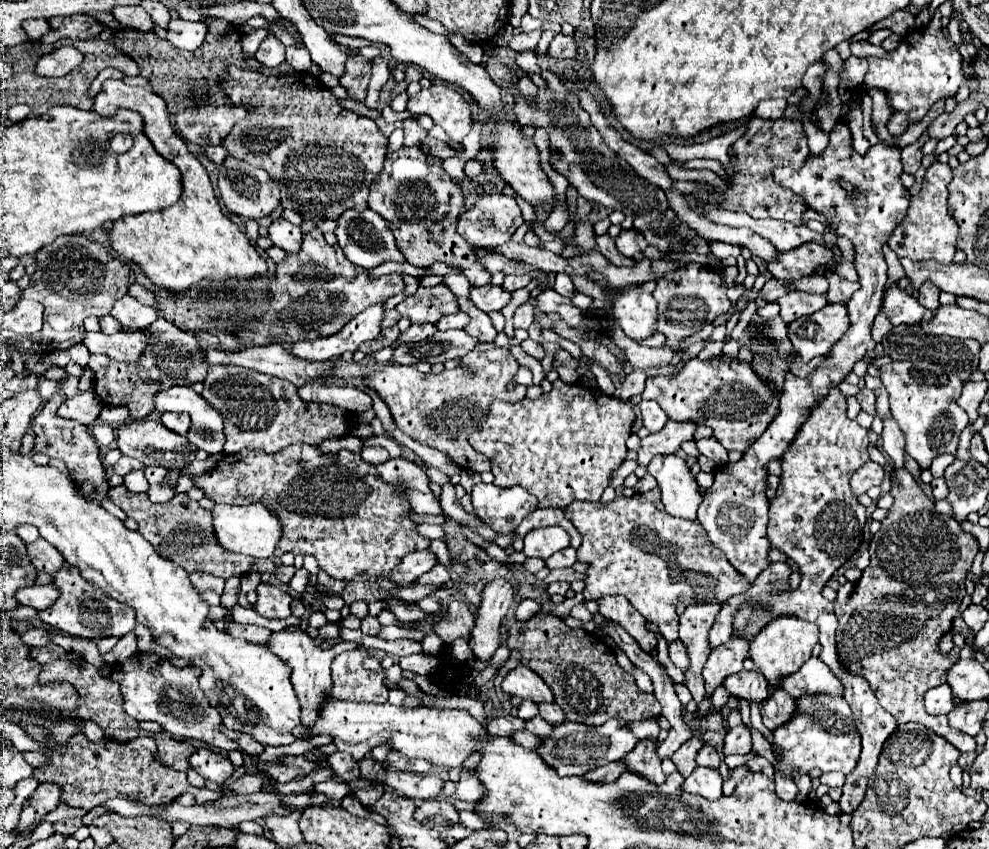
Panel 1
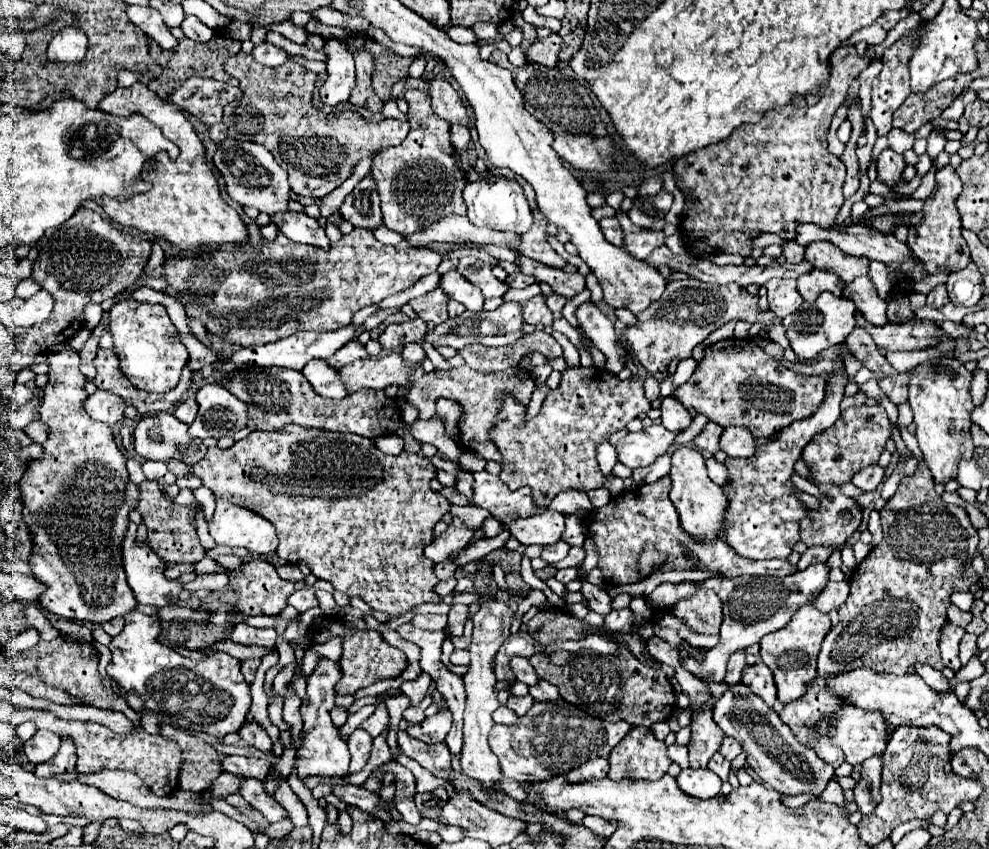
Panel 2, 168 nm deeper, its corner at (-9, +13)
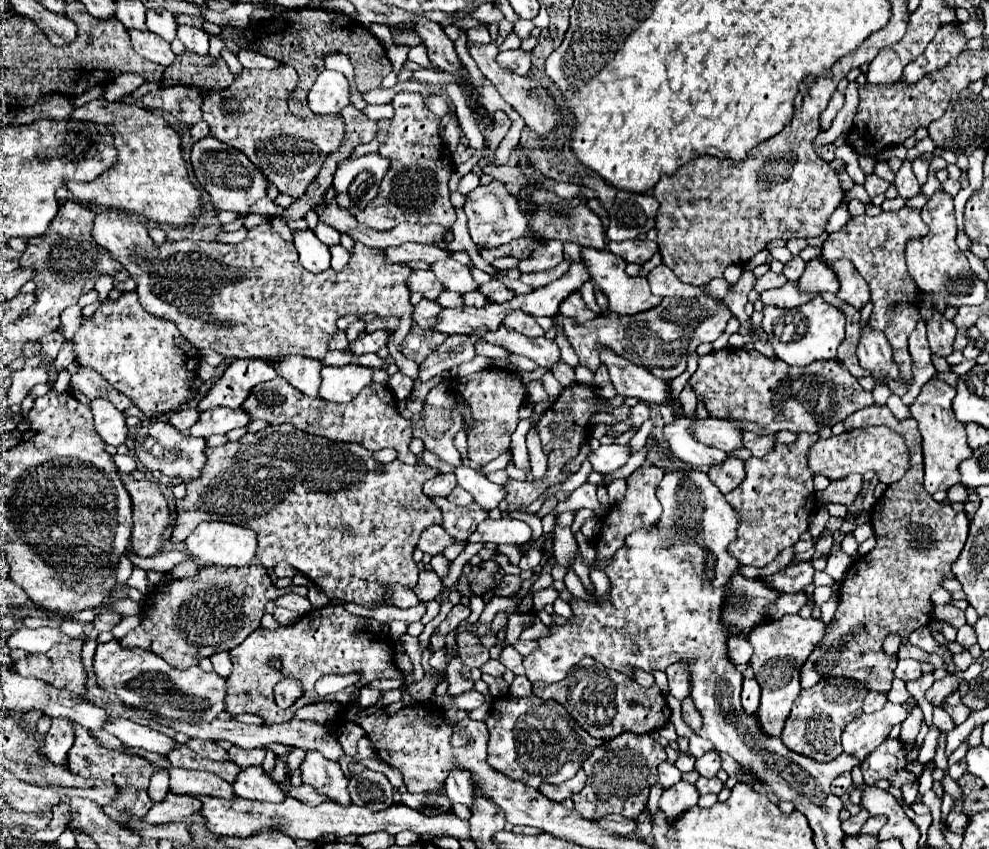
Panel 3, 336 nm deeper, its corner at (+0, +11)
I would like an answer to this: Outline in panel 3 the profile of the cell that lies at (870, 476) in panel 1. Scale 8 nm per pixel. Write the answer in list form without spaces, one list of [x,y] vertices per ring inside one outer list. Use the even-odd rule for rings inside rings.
[[[848,475],[846,479],[832,481],[824,491],[820,491],[816,495],[822,501],[826,499],[826,503],[842,503],[842,505],[850,507],[856,501],[856,497],[860,495],[862,489],[864,489],[862,475]]]

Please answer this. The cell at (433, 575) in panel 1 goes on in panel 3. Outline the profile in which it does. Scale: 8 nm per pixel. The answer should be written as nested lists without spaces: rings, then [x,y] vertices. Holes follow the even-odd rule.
[[[422,569],[420,571],[420,579],[414,587],[414,593],[418,595],[420,601],[432,601],[436,599],[440,593],[442,593],[442,579],[434,573],[434,571],[428,571],[428,569]]]

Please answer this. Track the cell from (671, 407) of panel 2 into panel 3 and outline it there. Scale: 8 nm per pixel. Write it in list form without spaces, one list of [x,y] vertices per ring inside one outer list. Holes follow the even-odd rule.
[[[674,417],[672,423],[664,425],[664,441],[670,445],[670,451],[678,459],[690,463],[694,469],[700,469],[700,467],[706,469],[706,467],[712,467],[714,463],[722,463],[722,459],[726,459],[726,453],[696,441],[690,427],[692,427],[692,421],[682,417]]]

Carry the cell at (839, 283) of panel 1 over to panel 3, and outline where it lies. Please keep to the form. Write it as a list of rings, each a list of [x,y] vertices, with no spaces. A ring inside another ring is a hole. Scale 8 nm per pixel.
[[[866,323],[860,329],[860,341],[856,347],[856,355],[860,359],[860,365],[872,373],[876,381],[886,383],[886,377],[898,379],[898,367],[892,363],[892,347],[886,339],[886,335],[870,323]]]

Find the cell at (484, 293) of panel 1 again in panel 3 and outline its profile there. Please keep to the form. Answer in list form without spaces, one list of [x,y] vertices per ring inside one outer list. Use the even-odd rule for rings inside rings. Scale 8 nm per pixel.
[[[456,259],[436,261],[430,265],[430,269],[436,273],[438,281],[442,281],[442,285],[446,285],[448,291],[456,291],[456,293],[478,291],[478,283],[474,281],[470,267],[458,263]]]

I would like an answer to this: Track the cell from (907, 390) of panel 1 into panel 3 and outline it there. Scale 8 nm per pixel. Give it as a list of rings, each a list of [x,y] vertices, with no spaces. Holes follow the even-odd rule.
[[[930,379],[916,401],[910,405],[912,417],[918,421],[918,431],[922,435],[922,451],[924,451],[924,489],[932,495],[936,491],[946,491],[948,487],[960,483],[958,465],[972,455],[972,449],[966,441],[964,425],[954,417],[952,399],[956,389],[942,379]]]

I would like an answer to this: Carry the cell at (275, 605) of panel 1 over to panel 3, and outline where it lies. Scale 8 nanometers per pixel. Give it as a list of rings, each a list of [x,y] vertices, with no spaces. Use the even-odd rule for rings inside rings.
[[[260,565],[202,567],[194,577],[174,579],[160,587],[160,591],[152,589],[142,605],[142,623],[122,637],[120,643],[130,649],[140,647],[152,651],[176,669],[186,669],[196,665],[200,657],[210,657],[216,651],[230,651],[240,645],[260,627],[266,603],[290,592],[306,597],[308,588],[290,585],[279,589],[272,583],[268,571]]]

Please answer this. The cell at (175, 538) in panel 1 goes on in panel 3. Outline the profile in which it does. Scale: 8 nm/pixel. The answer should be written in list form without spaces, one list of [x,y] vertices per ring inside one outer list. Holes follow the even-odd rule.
[[[120,475],[130,497],[134,511],[132,527],[132,547],[140,557],[154,557],[164,547],[164,531],[170,525],[168,503],[158,487],[150,479],[136,481],[130,475]]]

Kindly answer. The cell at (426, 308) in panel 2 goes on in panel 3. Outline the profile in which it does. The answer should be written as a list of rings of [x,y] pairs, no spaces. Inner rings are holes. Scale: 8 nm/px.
[[[418,325],[412,327],[412,331],[406,335],[402,343],[402,353],[416,363],[422,363],[428,353],[432,353],[442,341],[446,339],[444,333],[434,331],[434,329],[422,329]]]

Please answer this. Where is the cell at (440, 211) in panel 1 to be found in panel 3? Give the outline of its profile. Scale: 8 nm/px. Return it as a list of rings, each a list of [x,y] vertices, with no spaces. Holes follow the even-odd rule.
[[[398,93],[392,99],[392,105],[394,105],[394,117],[388,131],[388,139],[378,151],[390,161],[390,169],[380,183],[378,197],[372,199],[362,213],[358,213],[356,217],[358,223],[364,223],[378,231],[388,231],[398,223],[408,221],[408,215],[412,215],[416,207],[430,207],[430,205],[442,207],[440,209],[442,215],[438,217],[452,219],[452,215],[456,215],[456,211],[450,205],[450,191],[448,191],[448,181],[452,177],[452,155],[448,147],[442,143],[440,119],[424,107],[420,93]]]

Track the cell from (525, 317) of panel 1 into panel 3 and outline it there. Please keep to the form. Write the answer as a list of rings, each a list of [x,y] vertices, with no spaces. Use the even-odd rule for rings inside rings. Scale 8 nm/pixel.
[[[512,311],[510,315],[506,315],[504,323],[506,323],[506,327],[510,327],[526,337],[542,337],[544,335],[544,329],[536,323],[536,317],[526,315],[524,311]]]

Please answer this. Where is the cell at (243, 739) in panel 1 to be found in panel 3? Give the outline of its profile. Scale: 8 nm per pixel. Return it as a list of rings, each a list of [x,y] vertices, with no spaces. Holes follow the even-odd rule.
[[[238,745],[230,747],[230,759],[238,763],[240,767],[250,767],[250,765],[262,765],[266,751],[264,749],[242,749]]]

